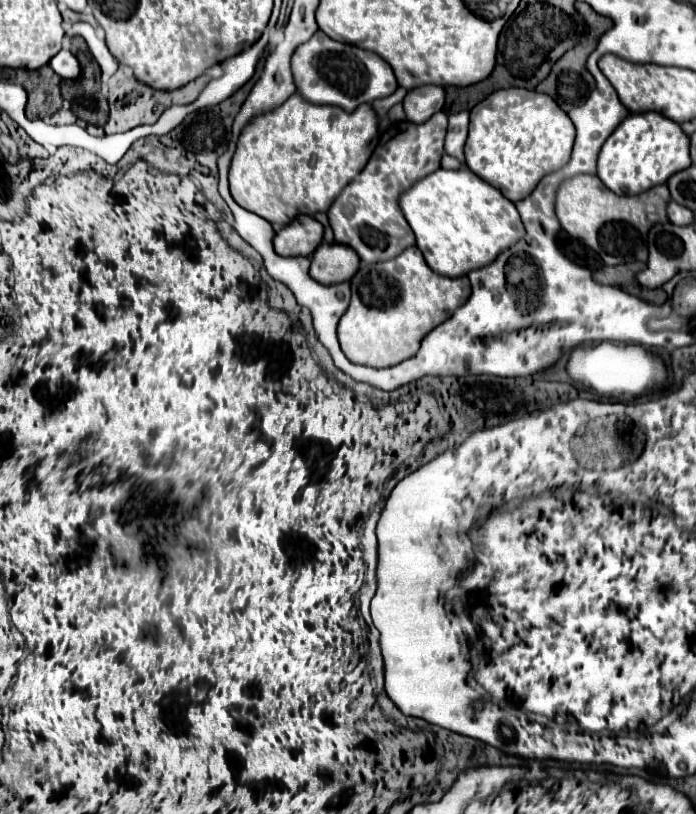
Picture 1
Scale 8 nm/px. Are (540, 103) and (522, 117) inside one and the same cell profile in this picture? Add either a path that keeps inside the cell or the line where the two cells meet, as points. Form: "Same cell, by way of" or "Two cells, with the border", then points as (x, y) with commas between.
Same cell, by way of (545, 111)

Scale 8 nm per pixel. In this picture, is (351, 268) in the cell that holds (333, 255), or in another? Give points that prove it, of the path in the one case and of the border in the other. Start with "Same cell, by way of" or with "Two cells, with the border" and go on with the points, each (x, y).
Same cell, by way of (342, 259)

